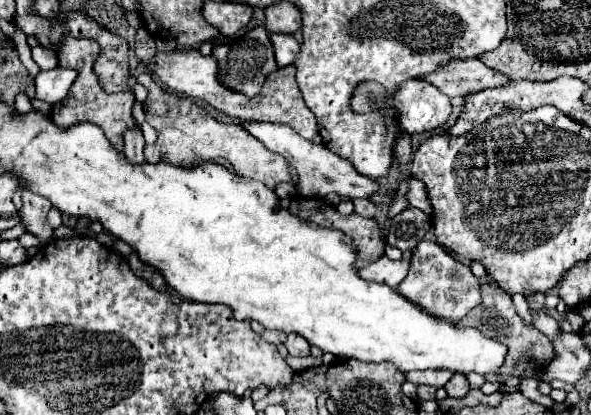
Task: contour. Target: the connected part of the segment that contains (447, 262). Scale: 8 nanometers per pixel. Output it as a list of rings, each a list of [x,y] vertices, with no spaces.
[[[431,241],[417,243],[417,247],[413,249],[409,275],[399,283],[397,291],[401,291],[401,295],[405,295],[407,299],[413,299],[417,305],[425,307],[429,313],[453,321],[461,321],[473,307],[481,303],[481,285],[471,269],[455,261],[449,253],[445,253],[437,243]]]

